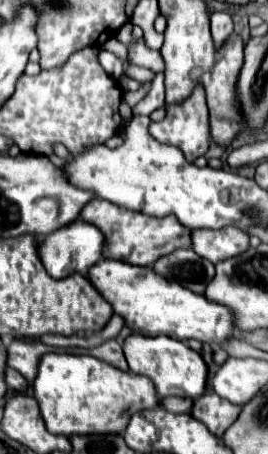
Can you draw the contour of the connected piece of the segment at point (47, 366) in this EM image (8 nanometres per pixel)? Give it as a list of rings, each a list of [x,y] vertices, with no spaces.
[[[45,353],[37,363],[37,375],[33,379],[33,397],[39,403],[45,427],[57,435],[89,435],[89,433],[123,433],[129,423],[129,413],[141,409],[159,407],[159,397],[153,383],[143,375],[133,375],[121,371],[91,355],[71,355],[71,353]]]

